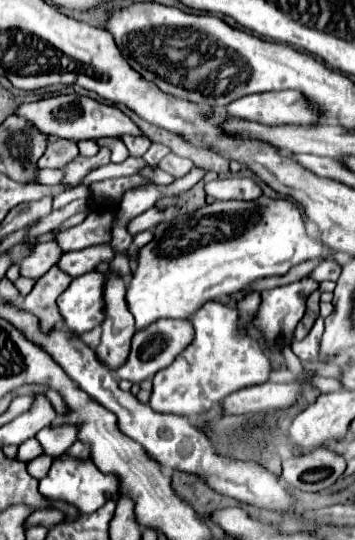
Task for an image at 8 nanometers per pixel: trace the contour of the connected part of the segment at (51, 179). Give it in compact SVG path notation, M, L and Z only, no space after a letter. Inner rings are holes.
M41 169L39 173L37 173L37 179L39 179L39 183L47 183L47 185L57 185L57 183L61 183L63 181L63 171L61 169Z

